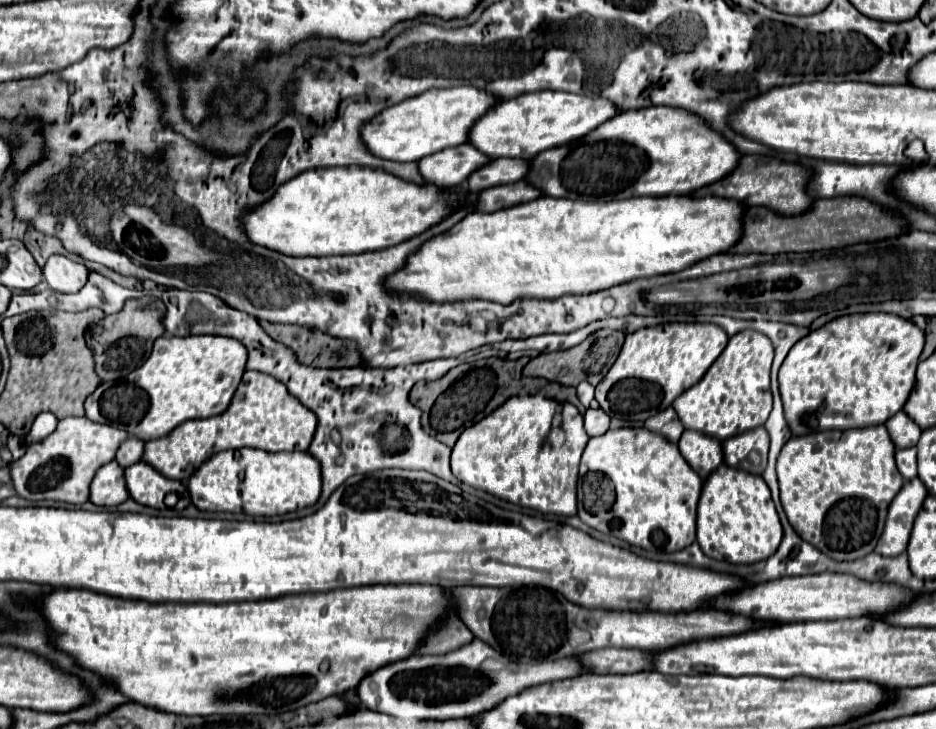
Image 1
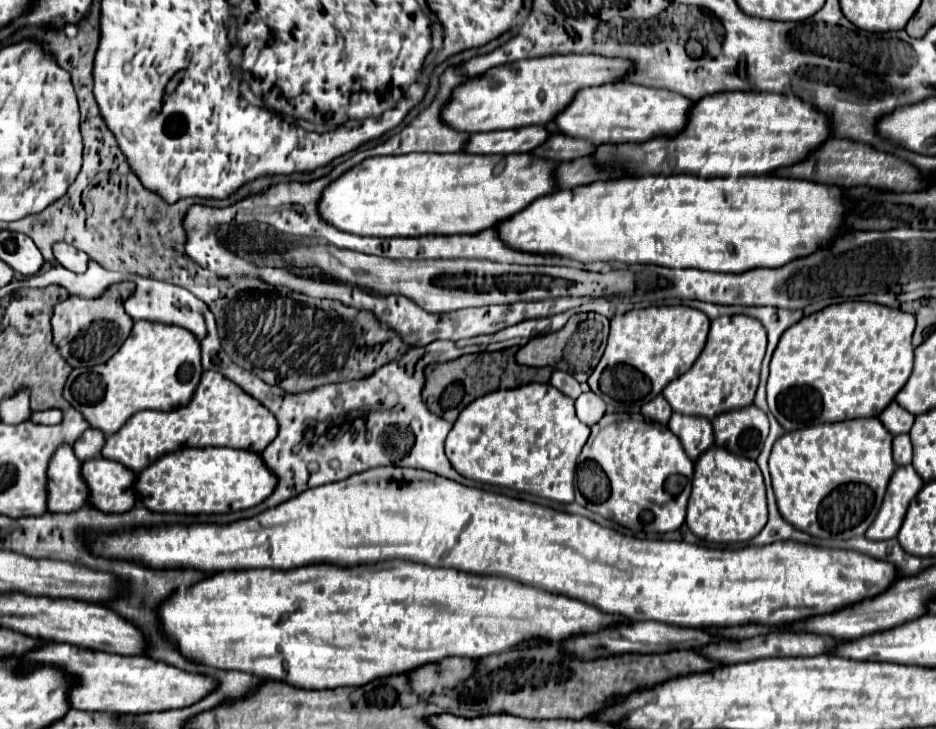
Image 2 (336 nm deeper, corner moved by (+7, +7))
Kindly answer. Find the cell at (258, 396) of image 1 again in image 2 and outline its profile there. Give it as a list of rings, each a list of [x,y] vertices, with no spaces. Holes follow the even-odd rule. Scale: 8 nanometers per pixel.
[[[203,372],[203,378],[187,406],[175,408],[171,412],[137,412],[129,418],[113,436],[107,438],[101,456],[123,464],[131,472],[139,474],[145,466],[155,462],[167,452],[183,446],[207,448],[207,446],[227,446],[237,450],[253,450],[261,454],[267,444],[277,436],[275,416],[245,394],[237,384],[223,378],[219,372]]]

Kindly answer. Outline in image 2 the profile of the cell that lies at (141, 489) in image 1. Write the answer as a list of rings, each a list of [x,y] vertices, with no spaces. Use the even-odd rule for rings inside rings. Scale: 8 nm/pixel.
[[[91,458],[81,464],[83,482],[89,488],[87,506],[99,506],[107,514],[127,512],[133,508],[137,494],[133,490],[135,474],[119,462],[107,458]]]

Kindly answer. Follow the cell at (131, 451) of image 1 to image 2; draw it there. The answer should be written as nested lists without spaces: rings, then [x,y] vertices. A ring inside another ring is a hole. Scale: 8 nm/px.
[[[87,428],[87,430],[81,434],[81,438],[75,442],[73,452],[75,452],[75,456],[77,456],[81,462],[85,462],[85,460],[89,460],[89,458],[99,456],[103,444],[105,444],[105,436],[103,436],[99,430],[95,430],[95,428]]]

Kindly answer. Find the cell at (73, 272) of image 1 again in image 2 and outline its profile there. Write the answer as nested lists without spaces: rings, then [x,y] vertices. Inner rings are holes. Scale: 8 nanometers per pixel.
[[[59,242],[53,246],[53,254],[57,258],[57,262],[61,266],[65,266],[67,270],[71,272],[77,272],[77,274],[83,274],[87,270],[87,262],[89,262],[89,256],[81,250],[77,250],[75,246],[71,244],[65,244],[65,242]]]

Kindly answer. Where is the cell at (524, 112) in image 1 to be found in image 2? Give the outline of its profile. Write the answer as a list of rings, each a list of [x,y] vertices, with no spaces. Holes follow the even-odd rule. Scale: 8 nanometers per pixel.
[[[631,82],[603,84],[579,90],[575,100],[555,118],[555,126],[567,136],[585,138],[595,144],[647,142],[647,138],[655,138],[655,134],[675,134],[675,130],[683,130],[691,102],[687,96],[663,88],[645,88]]]

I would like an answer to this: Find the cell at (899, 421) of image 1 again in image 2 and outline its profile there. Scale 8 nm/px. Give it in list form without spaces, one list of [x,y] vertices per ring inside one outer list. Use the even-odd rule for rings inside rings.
[[[891,402],[891,404],[881,412],[879,420],[883,422],[883,426],[885,426],[893,436],[897,436],[897,434],[905,434],[905,432],[911,430],[915,416],[913,416],[911,412],[907,412],[905,408],[901,408],[897,402]]]

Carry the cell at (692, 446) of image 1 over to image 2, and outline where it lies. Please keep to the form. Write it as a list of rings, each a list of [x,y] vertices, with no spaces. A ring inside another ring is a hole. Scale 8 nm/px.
[[[673,414],[671,422],[667,424],[669,430],[681,440],[687,456],[695,462],[705,450],[713,446],[713,426],[707,418],[699,416],[683,416]]]

